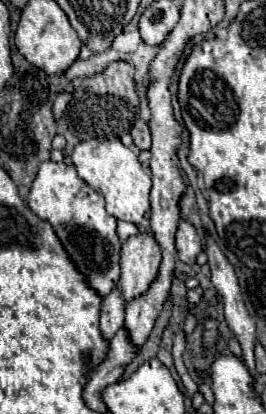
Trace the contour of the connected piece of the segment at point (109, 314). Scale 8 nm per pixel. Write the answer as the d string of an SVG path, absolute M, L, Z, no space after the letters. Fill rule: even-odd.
M113 289L113 293L109 293L109 297L105 297L101 303L99 327L101 327L103 339L111 341L111 337L123 327L123 317L125 317L125 301L119 289Z

